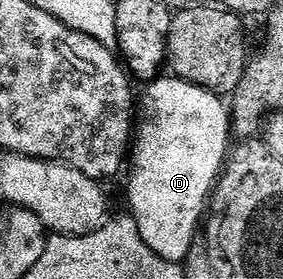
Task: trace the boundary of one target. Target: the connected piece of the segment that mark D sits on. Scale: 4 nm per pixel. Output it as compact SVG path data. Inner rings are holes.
M164 75L159 79L151 82L147 86L148 93L139 94L138 97L138 116L134 121L134 140L130 145L130 169L132 165L132 174L128 177L128 205L132 208L130 217L137 221L138 231L141 232L142 239L150 249L161 256L162 259L172 262L183 262L191 253L194 242L197 240L196 228L201 228L202 218L206 213L206 206L209 204L212 191L218 184L218 178L226 164L226 158L230 153L230 144L228 145L228 137L232 133L232 123L230 120L230 109L227 104L224 105L217 94L212 93L208 89L204 89L201 85L195 85L189 81L181 81L175 75Z

